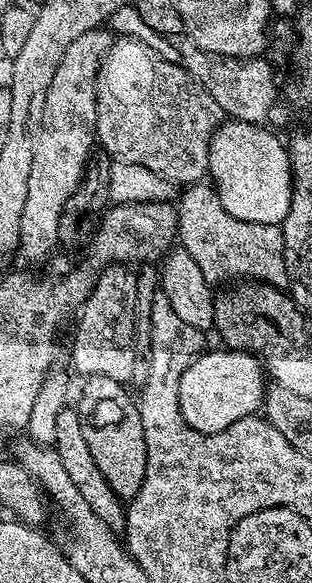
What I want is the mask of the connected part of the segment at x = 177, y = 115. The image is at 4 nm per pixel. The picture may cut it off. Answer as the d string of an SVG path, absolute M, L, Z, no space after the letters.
M119 36L111 42L97 73L96 139L109 156L146 167L176 185L199 184L209 174L212 135L225 119L218 102L182 66L166 61L138 40Z

